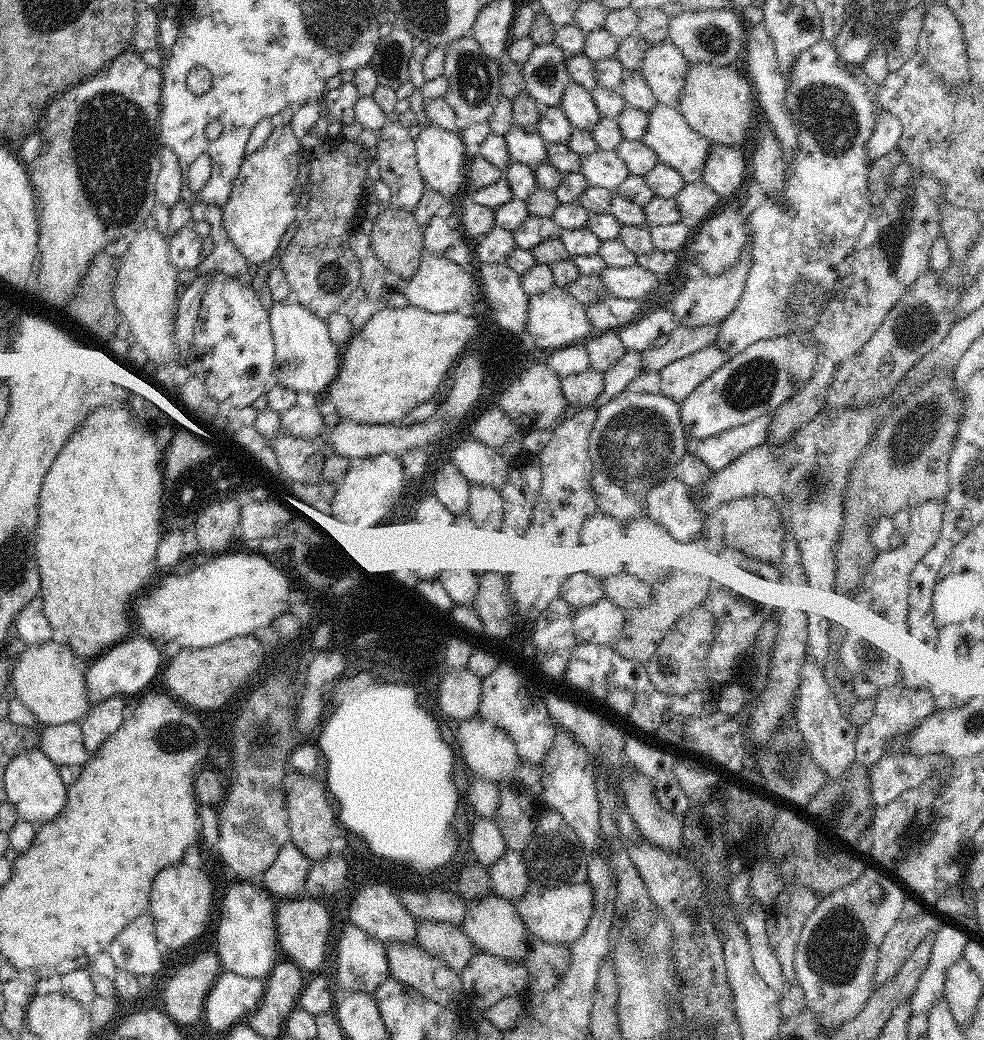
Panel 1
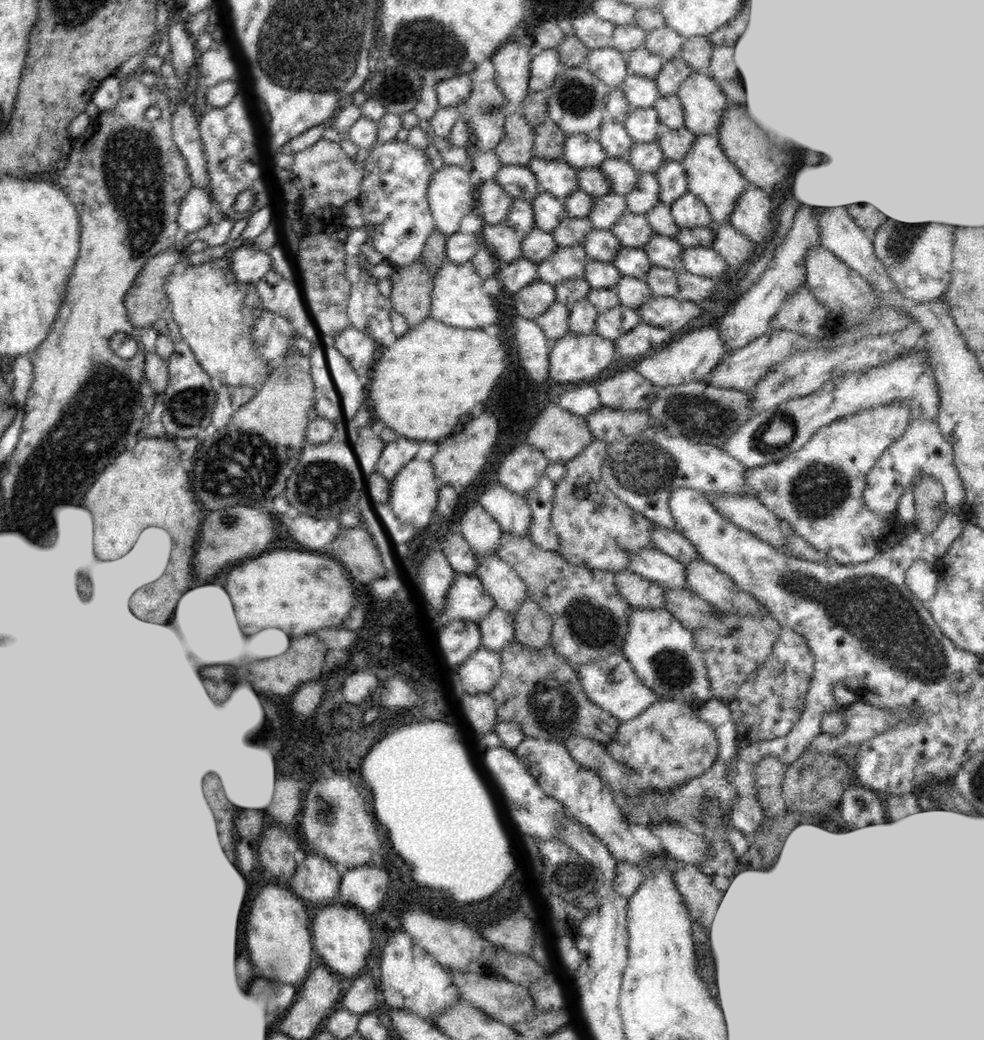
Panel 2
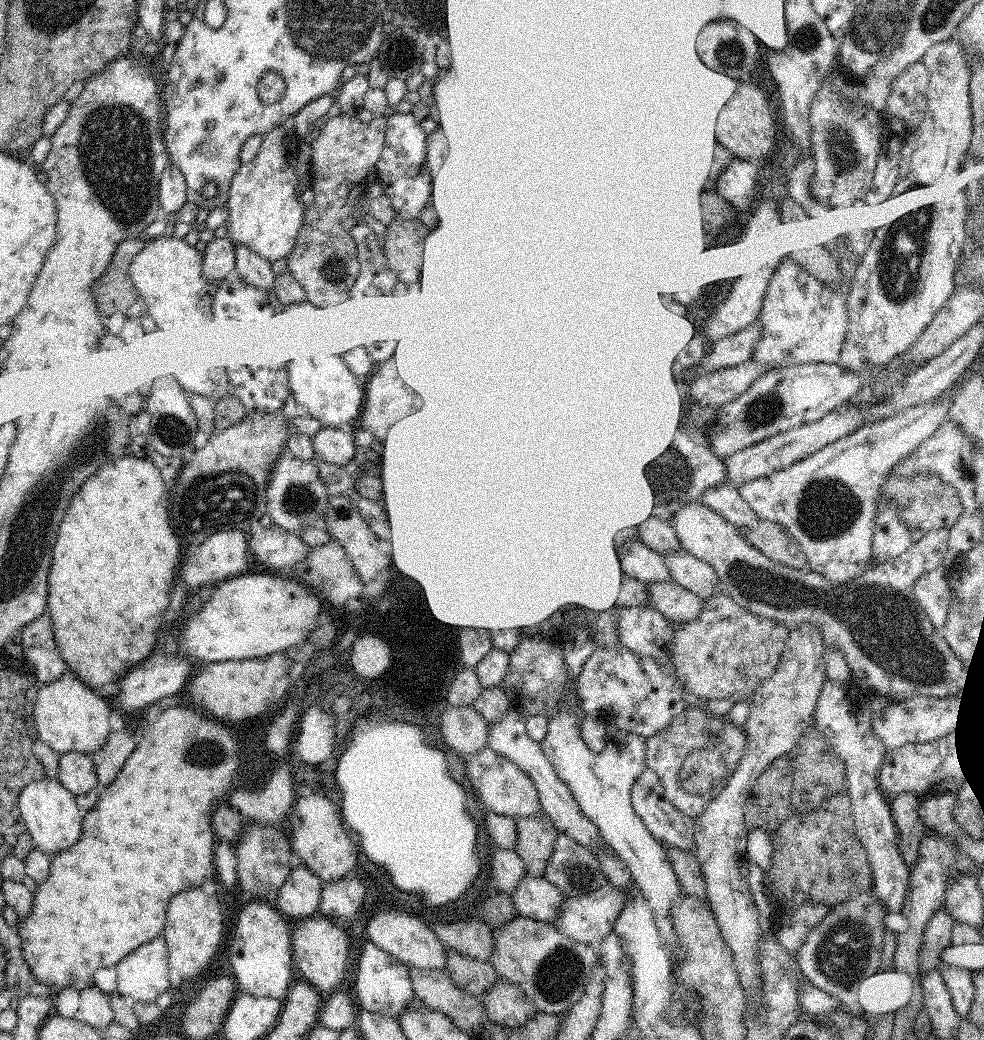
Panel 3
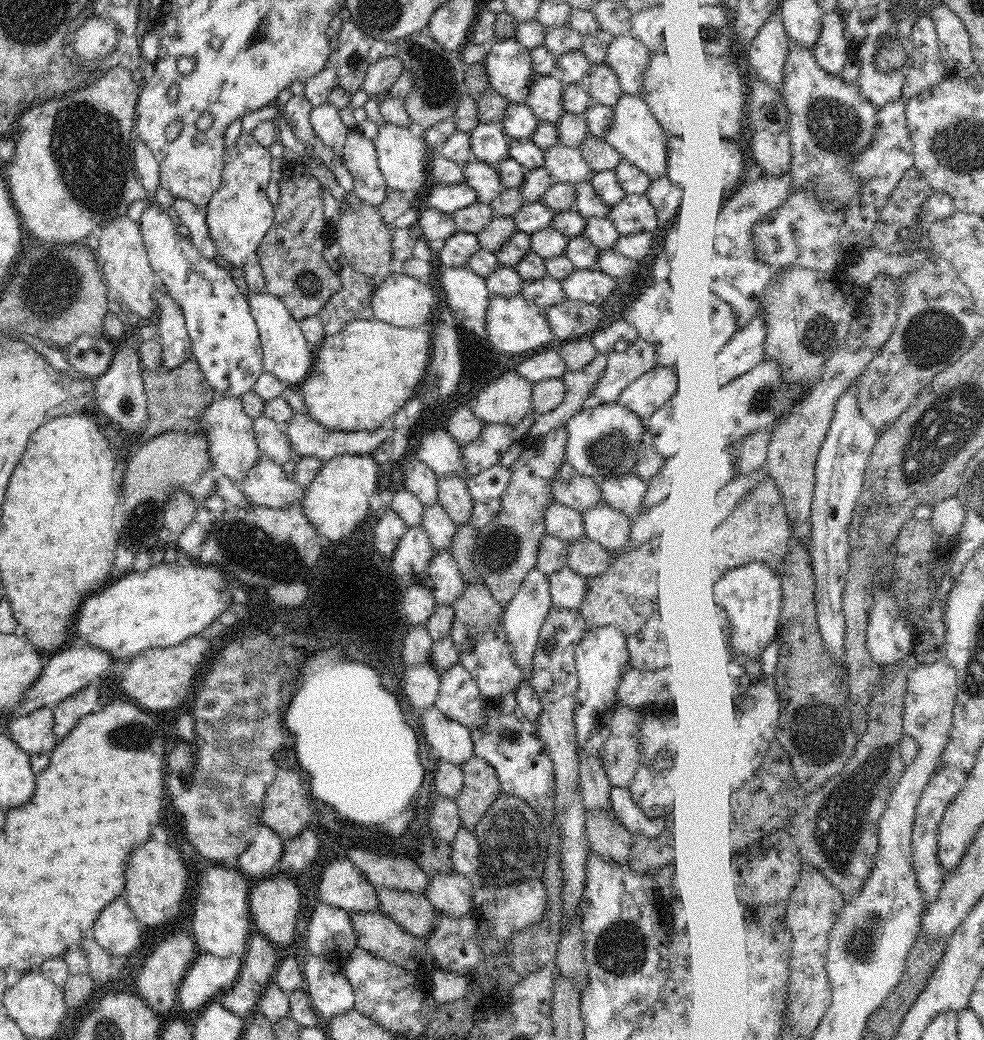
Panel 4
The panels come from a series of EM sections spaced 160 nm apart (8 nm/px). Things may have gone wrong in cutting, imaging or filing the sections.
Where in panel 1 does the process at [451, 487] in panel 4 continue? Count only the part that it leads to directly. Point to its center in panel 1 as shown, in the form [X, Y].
[486, 507]

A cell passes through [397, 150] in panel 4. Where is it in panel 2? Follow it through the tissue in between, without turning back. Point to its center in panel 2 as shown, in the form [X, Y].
[452, 197]

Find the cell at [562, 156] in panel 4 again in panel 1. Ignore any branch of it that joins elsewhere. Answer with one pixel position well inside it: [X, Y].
[602, 168]

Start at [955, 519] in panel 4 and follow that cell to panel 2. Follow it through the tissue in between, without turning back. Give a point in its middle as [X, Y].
[869, 631]

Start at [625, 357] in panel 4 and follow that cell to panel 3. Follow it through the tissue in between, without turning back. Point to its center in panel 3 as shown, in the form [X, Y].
[738, 349]

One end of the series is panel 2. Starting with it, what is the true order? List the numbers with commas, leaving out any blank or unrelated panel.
2, 3, 1, 4

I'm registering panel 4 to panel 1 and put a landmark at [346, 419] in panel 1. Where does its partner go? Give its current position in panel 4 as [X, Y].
[337, 423]

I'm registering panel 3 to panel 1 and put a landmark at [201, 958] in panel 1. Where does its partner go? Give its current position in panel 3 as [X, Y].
[207, 971]

